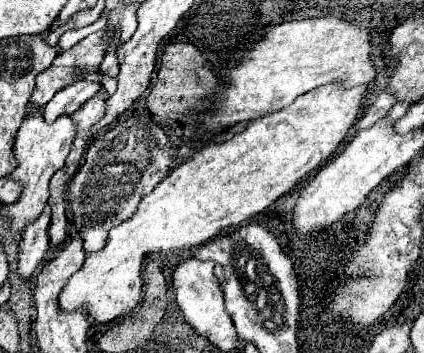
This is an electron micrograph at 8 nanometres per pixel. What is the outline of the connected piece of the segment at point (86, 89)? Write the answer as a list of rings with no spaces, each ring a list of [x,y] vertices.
[[[79,80],[61,88],[61,92],[57,92],[45,106],[45,120],[53,122],[61,114],[75,112],[85,100],[89,100],[89,96],[99,92],[97,88],[101,88],[101,84],[89,80]]]

